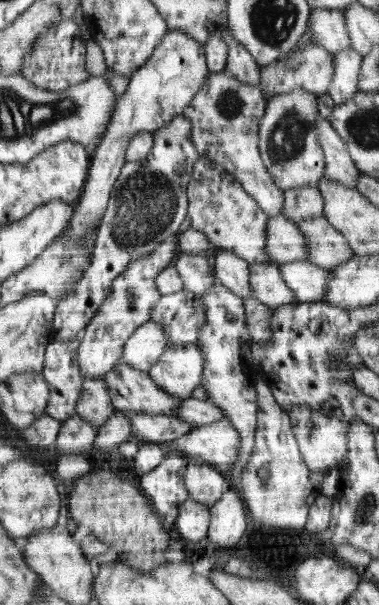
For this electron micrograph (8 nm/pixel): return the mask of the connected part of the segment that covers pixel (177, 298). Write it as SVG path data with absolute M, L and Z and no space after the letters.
M186 289L162 295L150 321L160 323L164 327L164 335L168 337L168 347L187 346L197 341L200 330L207 325L207 312L201 297Z

